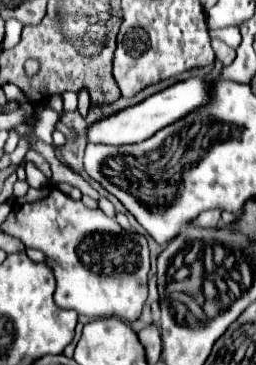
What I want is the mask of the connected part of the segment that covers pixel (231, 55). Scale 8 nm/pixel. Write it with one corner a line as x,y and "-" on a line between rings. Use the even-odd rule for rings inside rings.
217,39
211,41
211,47
213,47
213,51
215,51
215,61
219,61
223,67
233,63
235,59
235,49
227,47
223,41
217,41

